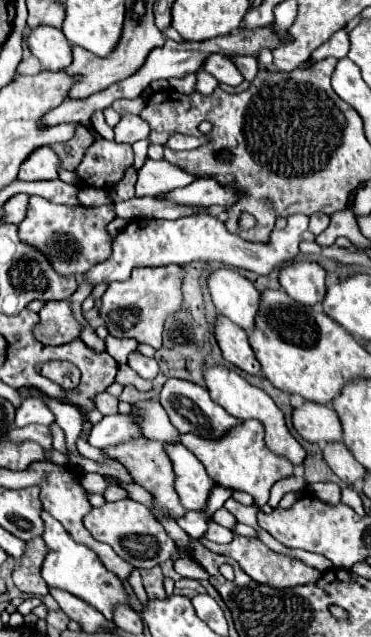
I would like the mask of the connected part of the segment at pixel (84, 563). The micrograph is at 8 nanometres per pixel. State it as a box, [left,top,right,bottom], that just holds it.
[42,511,128,621]

